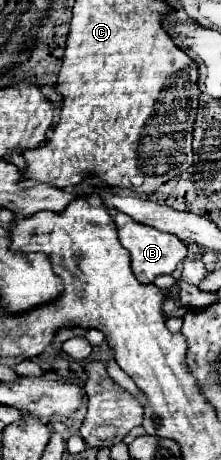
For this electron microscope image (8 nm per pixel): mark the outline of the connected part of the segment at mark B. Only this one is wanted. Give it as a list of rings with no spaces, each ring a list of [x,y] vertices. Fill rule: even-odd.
[[[120,214],[114,216],[114,222],[118,228],[120,244],[130,252],[132,272],[136,280],[140,280],[142,284],[152,284],[154,278],[160,274],[172,274],[176,266],[186,258],[186,246],[176,236],[164,234],[156,228],[148,228],[144,224],[136,224],[134,220],[128,220],[128,216],[120,216]]]

